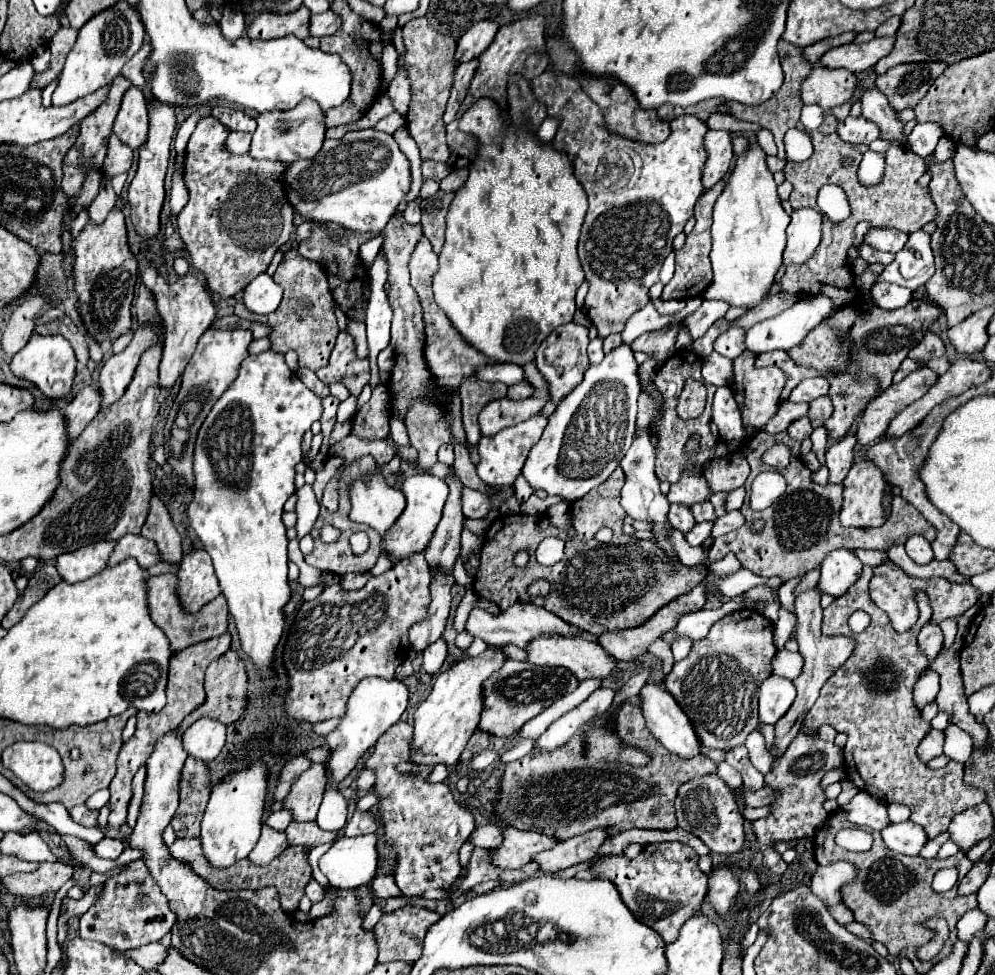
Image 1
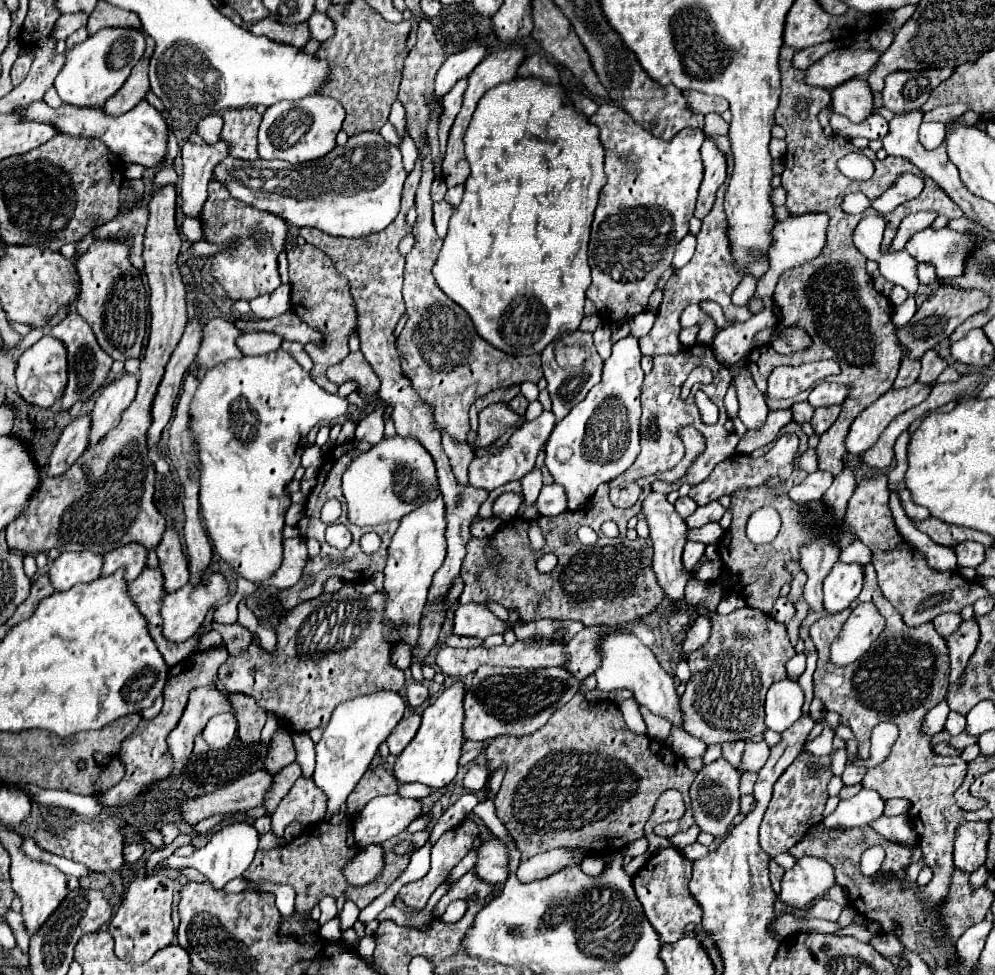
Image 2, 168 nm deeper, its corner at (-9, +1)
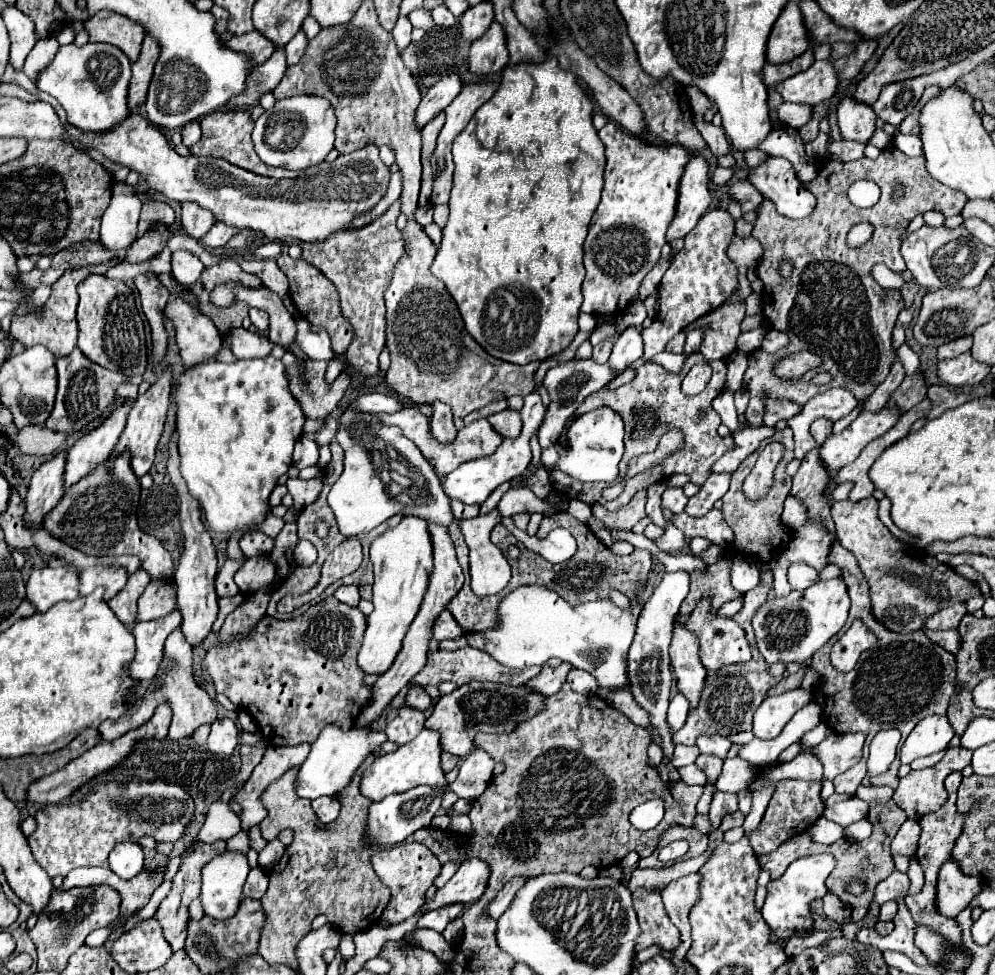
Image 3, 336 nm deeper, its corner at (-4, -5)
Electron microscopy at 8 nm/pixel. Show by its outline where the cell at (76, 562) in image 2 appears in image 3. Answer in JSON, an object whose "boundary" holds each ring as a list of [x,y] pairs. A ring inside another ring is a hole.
{"boundary":[[[66,566],[34,570],[26,584],[26,598],[30,598],[38,612],[46,612],[56,602],[78,598],[78,578],[80,572]]]}

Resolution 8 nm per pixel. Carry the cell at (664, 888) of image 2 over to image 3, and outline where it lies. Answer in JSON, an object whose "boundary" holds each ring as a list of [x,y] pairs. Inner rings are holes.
{"boundary":[[[638,888],[632,892],[632,900],[642,928],[636,948],[644,950],[652,944],[658,944],[664,952],[672,952],[678,946],[680,938],[678,938],[678,928],[668,920],[664,912],[660,890]]]}

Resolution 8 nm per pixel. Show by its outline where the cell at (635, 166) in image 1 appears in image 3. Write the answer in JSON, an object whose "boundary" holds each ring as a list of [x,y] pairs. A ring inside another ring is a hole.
{"boundary":[[[612,120],[598,132],[598,136],[606,146],[606,184],[602,190],[602,202],[598,204],[598,210],[592,216],[590,232],[584,242],[586,278],[582,284],[582,312],[588,312],[598,318],[618,318],[638,296],[644,276],[660,260],[660,250],[666,244],[666,230],[674,220],[674,206],[678,206],[678,180],[682,180],[682,170],[686,168],[690,154],[680,144],[654,146],[648,142],[640,142],[638,136],[628,134]]]}

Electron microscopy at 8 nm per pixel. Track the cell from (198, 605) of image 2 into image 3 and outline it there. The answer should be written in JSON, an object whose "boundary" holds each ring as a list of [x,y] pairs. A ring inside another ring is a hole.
{"boundary":[[[172,610],[168,616],[138,622],[132,630],[136,638],[136,658],[130,664],[130,676],[138,680],[152,680],[158,674],[158,666],[162,666],[162,646],[166,634],[180,628],[182,616],[178,610]]]}

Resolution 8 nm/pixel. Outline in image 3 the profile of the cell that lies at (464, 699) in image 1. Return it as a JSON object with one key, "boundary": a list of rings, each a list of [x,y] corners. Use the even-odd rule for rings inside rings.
{"boundary":[[[424,728],[412,742],[400,746],[396,752],[378,756],[374,760],[374,764],[364,772],[360,790],[370,800],[378,802],[378,800],[382,800],[388,794],[406,792],[410,788],[426,784],[426,786],[438,789],[439,793],[442,794],[442,808],[450,808],[456,802],[458,796],[448,788],[448,782],[444,778],[444,770],[440,766],[440,754],[442,754],[442,748],[440,748],[440,734],[438,734],[438,730]]]}

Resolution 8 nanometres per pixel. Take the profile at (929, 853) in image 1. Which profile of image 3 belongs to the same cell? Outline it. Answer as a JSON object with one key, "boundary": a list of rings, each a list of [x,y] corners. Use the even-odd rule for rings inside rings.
{"boundary":[[[894,900],[888,903],[884,903],[880,907],[878,920],[885,922],[892,921],[897,913],[897,910],[898,910],[898,904]]]}

